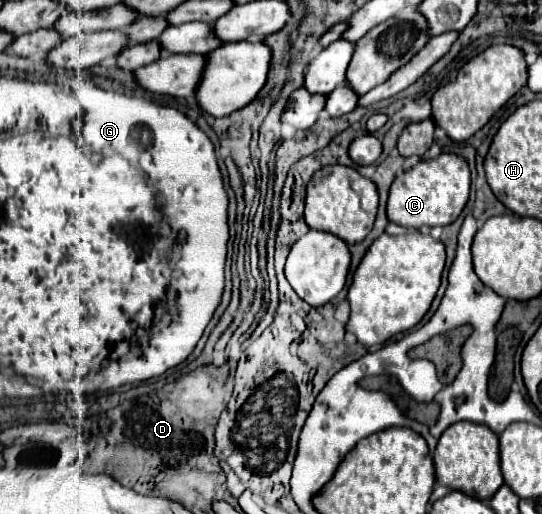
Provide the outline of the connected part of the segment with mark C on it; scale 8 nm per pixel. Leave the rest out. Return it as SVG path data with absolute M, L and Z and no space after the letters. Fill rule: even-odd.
M441 153L435 159L421 159L415 167L395 177L387 201L389 221L407 229L451 225L469 199L469 175L469 165L459 155Z

